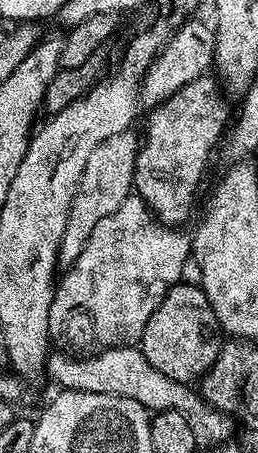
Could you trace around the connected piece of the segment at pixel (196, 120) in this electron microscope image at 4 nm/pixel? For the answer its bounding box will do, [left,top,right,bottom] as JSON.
[133,74,229,226]

